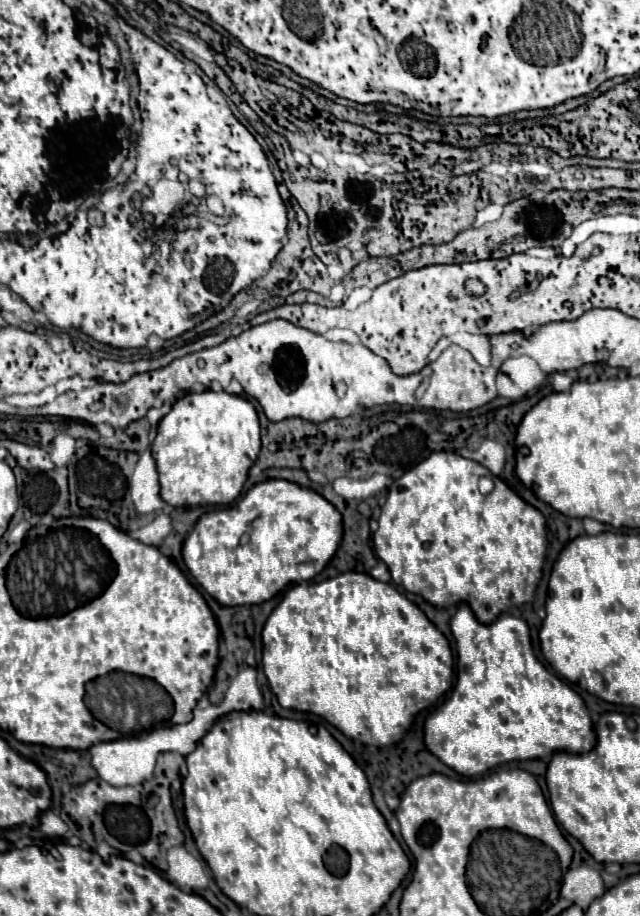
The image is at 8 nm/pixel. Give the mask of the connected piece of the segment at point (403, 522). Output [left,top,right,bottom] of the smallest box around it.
[372,452,548,624]

